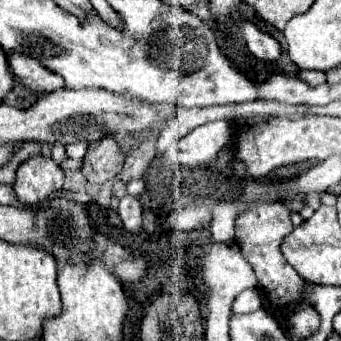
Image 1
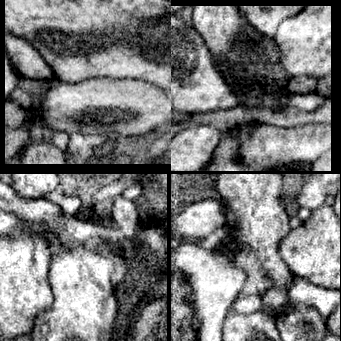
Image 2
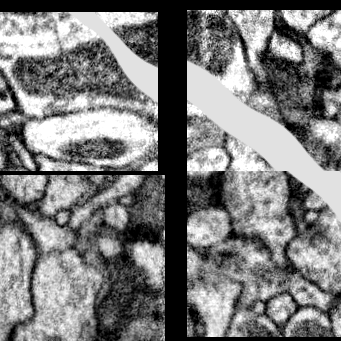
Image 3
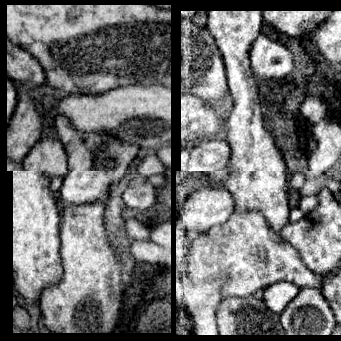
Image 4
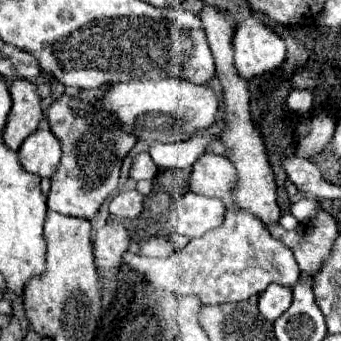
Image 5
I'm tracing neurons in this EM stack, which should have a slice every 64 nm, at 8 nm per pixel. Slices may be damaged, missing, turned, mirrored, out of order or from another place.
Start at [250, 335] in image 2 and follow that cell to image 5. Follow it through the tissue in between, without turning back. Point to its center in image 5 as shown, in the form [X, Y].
[242, 336]

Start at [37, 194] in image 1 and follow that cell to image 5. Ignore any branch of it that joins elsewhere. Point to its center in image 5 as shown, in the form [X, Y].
[40, 155]

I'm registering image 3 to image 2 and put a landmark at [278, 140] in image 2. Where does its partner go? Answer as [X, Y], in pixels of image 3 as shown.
[316, 130]

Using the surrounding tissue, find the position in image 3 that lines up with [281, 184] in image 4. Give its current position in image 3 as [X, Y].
[282, 198]

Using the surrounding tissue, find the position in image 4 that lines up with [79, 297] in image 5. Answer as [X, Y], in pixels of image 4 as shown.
[92, 288]

